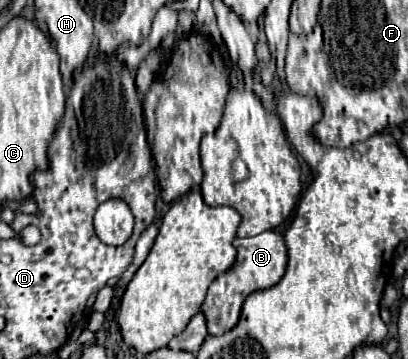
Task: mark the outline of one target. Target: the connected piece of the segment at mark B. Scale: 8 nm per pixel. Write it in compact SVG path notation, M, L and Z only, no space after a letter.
M265 231L255 237L237 237L233 241L233 247L237 249L235 263L229 267L229 271L221 273L211 283L207 297L201 305L201 313L205 315L205 321L207 321L207 337L223 335L225 331L231 331L241 317L241 307L247 295L279 283L287 267L287 247L285 247L283 237L275 231Z

